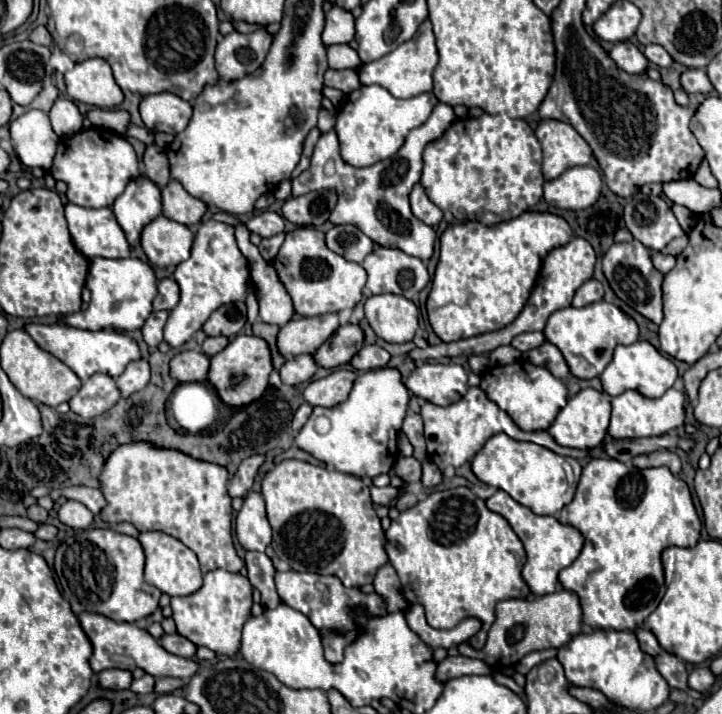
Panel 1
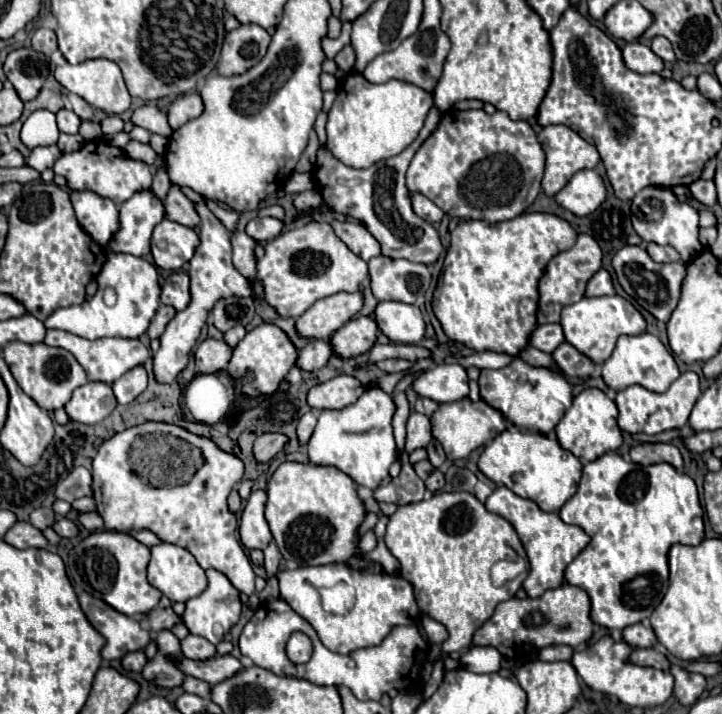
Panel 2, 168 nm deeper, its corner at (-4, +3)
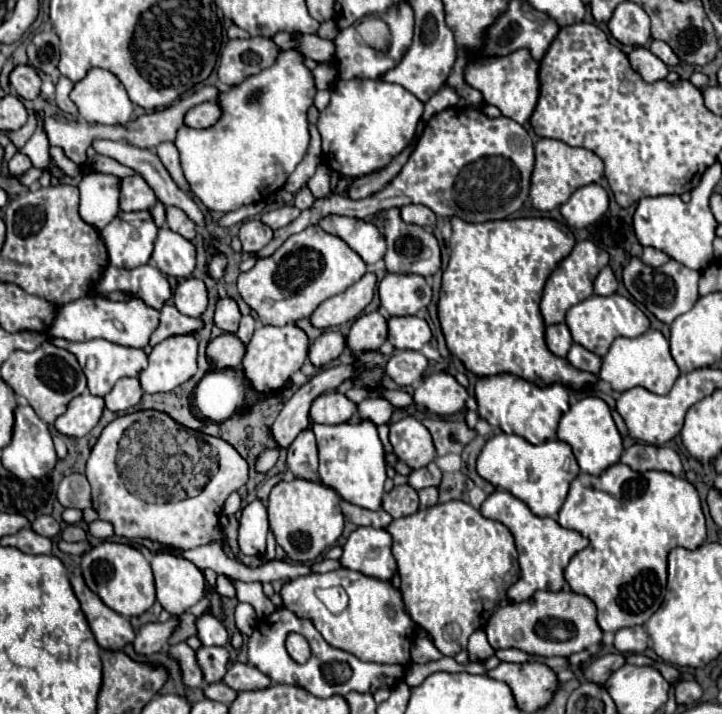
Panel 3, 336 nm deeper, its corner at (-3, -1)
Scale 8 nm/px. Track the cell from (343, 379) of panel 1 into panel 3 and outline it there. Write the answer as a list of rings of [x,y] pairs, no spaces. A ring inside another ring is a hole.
[[[338,391],[322,393],[310,405],[310,417],[314,423],[334,425],[340,421],[348,421],[354,415],[358,415],[358,405]]]

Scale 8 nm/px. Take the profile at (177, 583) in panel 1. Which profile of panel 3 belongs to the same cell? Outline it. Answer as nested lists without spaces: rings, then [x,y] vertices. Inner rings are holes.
[[[156,553],[152,557],[156,597],[170,615],[180,615],[204,597],[202,571],[176,555]]]

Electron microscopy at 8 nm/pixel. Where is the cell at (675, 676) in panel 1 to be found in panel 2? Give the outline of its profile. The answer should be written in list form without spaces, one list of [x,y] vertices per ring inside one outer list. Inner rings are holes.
[[[635,647],[633,653],[629,655],[629,663],[655,667],[655,669],[661,669],[661,671],[669,669],[667,657],[663,653],[659,653],[659,651],[655,651],[655,649],[639,649],[639,647]]]

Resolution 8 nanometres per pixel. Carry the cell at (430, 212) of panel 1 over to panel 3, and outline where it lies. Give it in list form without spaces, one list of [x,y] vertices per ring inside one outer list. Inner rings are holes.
[[[406,205],[400,209],[400,213],[406,223],[414,223],[420,227],[434,227],[436,225],[436,215],[426,205]]]

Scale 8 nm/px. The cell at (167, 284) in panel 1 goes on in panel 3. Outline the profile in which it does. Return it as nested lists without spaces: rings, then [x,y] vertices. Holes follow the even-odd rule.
[[[188,277],[188,279],[178,281],[178,285],[174,287],[172,303],[174,303],[174,307],[176,307],[182,315],[200,317],[202,311],[204,311],[206,305],[208,305],[204,281],[196,279],[196,277]]]

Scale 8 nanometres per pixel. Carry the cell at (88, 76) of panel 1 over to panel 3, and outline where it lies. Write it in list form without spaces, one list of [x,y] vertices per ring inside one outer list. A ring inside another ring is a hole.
[[[90,69],[84,79],[80,79],[78,83],[74,83],[70,99],[76,103],[80,115],[86,121],[102,123],[102,125],[124,125],[124,121],[130,121],[132,109],[134,109],[132,101],[126,95],[124,85],[108,69]]]

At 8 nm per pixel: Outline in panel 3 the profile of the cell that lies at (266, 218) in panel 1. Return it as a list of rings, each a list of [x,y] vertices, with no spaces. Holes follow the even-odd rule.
[[[258,219],[244,221],[240,227],[240,241],[246,253],[258,253],[272,241],[272,229]]]

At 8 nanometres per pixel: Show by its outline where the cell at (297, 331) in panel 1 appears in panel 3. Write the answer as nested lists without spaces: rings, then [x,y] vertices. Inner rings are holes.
[[[366,273],[358,283],[348,287],[344,293],[338,293],[326,299],[312,315],[310,323],[316,329],[332,329],[346,321],[354,321],[364,307],[372,301],[376,285],[376,275]]]

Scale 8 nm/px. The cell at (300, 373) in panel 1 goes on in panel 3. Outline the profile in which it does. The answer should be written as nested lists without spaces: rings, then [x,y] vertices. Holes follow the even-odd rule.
[[[324,331],[316,341],[310,343],[308,359],[314,367],[324,367],[326,363],[334,361],[346,349],[344,335],[336,331]]]

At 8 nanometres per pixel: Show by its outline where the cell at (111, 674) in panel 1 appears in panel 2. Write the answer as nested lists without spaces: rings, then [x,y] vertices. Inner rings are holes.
[[[139,649],[139,651],[133,651],[133,653],[127,653],[123,657],[123,669],[131,669],[131,671],[141,671],[147,663],[147,657],[145,657],[145,651]]]

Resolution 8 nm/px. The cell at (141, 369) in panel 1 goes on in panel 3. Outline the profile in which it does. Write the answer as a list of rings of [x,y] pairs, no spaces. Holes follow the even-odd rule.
[[[124,377],[120,379],[114,389],[104,397],[106,407],[110,411],[122,413],[126,409],[132,409],[134,405],[138,405],[142,399],[142,387],[140,381],[136,377]]]

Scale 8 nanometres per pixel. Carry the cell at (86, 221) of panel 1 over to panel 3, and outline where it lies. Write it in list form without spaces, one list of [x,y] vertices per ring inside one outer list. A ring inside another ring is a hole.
[[[86,173],[78,183],[80,189],[80,217],[94,229],[102,231],[120,211],[118,189],[120,179],[114,175]]]

